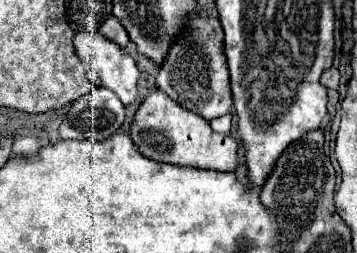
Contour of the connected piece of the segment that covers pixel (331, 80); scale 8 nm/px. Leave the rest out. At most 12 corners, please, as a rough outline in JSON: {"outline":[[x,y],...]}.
{"outline":[[335,67],[321,75],[327,89],[339,87],[339,71]]}

